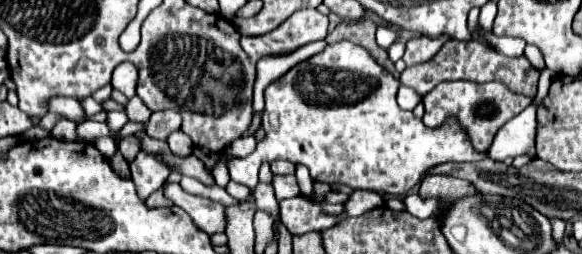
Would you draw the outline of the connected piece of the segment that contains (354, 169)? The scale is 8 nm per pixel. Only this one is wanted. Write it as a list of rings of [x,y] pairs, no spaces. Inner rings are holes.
[[[349,41],[327,45],[321,53],[295,65],[289,73],[265,89],[265,115],[261,121],[265,137],[257,143],[251,155],[229,161],[231,179],[247,185],[249,189],[255,189],[263,163],[287,159],[291,163],[309,167],[313,181],[343,183],[353,189],[375,189],[379,193],[403,197],[413,185],[419,183],[427,169],[439,163],[481,161],[487,157],[485,153],[479,153],[471,147],[467,135],[457,127],[455,121],[449,119],[439,129],[427,129],[423,121],[417,119],[411,111],[403,111],[395,99],[399,87],[399,79],[379,67],[363,47]]]

